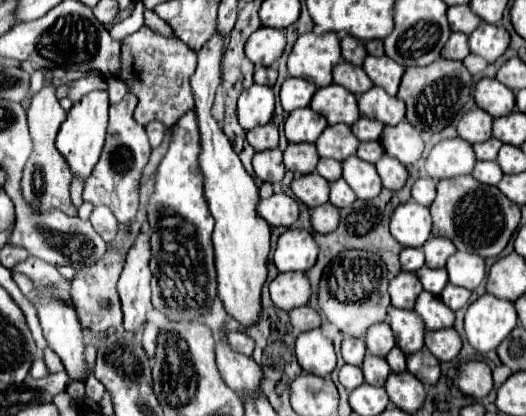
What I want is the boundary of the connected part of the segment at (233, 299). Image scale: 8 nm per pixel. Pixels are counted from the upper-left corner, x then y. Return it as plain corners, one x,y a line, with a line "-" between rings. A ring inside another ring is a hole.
215,33
197,53
197,71
191,77
191,87
195,93
195,111
199,119
203,151
199,155
199,165
205,177
205,197
209,211
215,219
213,245
215,245
215,267
219,281
219,299
229,317
237,319
243,327
259,323
261,317
261,287
267,281
267,257
271,249
269,223
257,215
255,205
259,201
259,189
253,177
245,171
241,159
233,151
231,141
225,137
221,127
211,115
215,91
221,83
221,55
225,47
225,37

